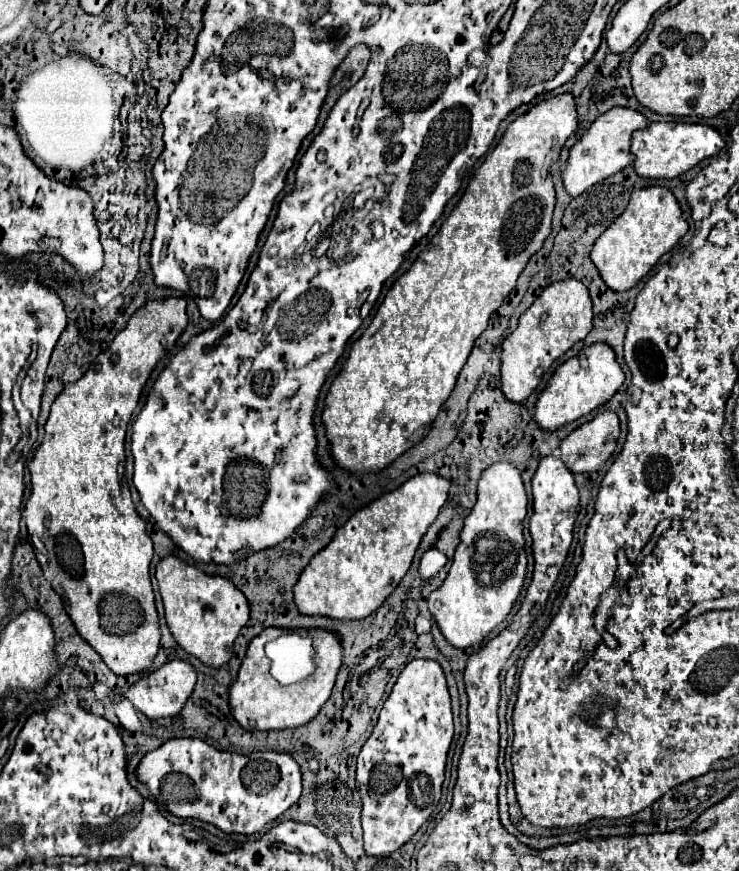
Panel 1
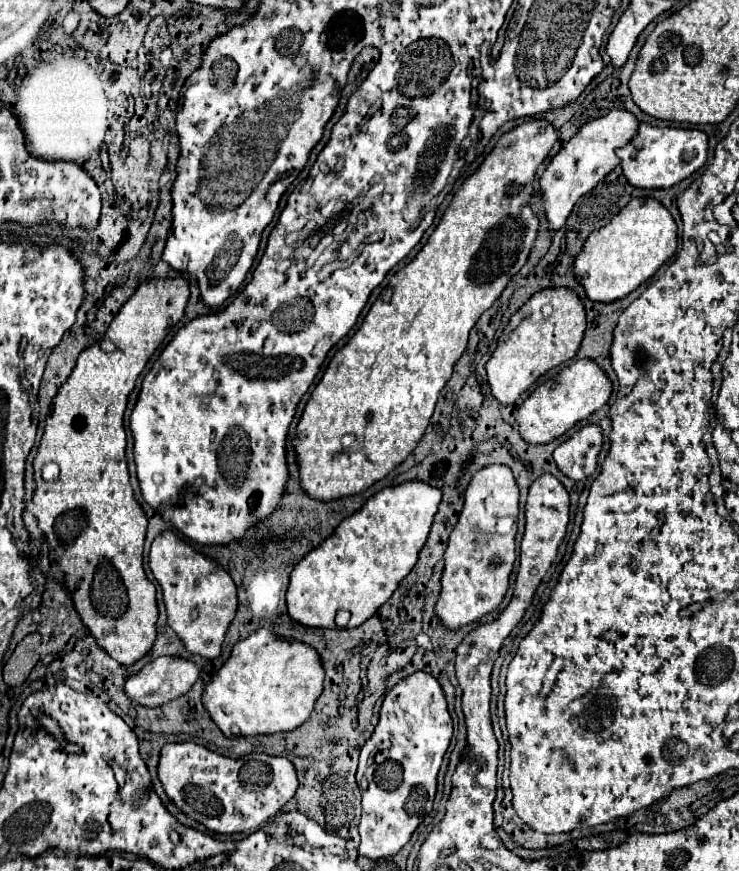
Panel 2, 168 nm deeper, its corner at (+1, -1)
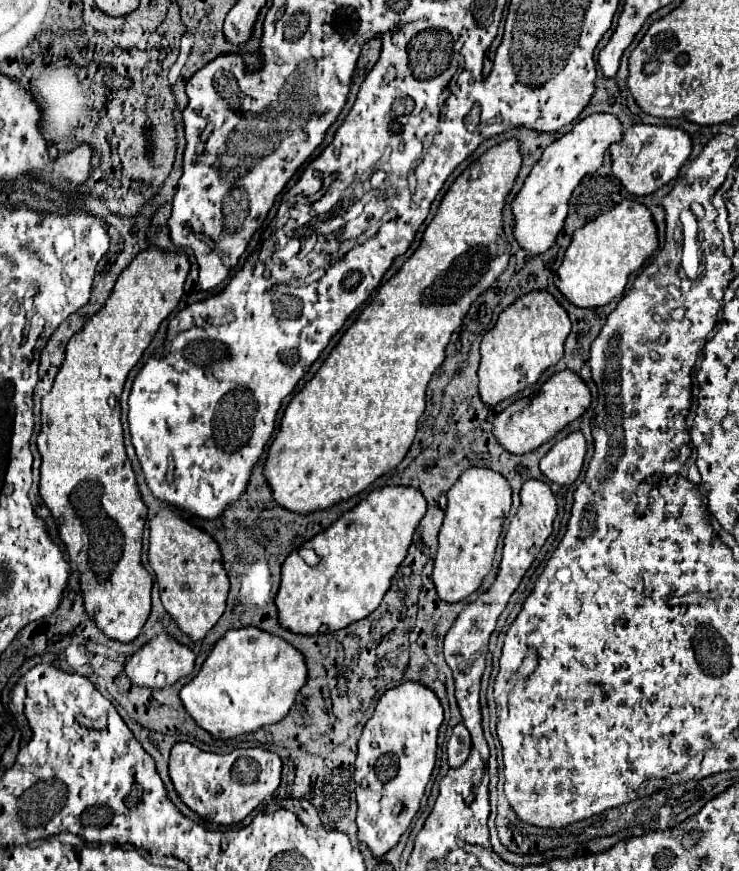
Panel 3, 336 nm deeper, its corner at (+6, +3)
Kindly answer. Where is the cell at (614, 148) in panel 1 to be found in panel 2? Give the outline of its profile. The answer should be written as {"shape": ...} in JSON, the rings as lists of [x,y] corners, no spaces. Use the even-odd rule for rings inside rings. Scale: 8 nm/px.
{"shape":[[[613,109],[605,117],[585,123],[577,131],[577,135],[573,135],[571,141],[561,147],[561,151],[551,159],[545,173],[541,175],[541,193],[551,229],[555,231],[561,229],[577,199],[587,191],[591,191],[601,179],[605,179],[605,175],[609,175],[609,171],[613,171],[621,163],[619,157],[615,155],[615,149],[625,147],[631,141],[631,137],[637,133],[637,127],[639,121],[633,113],[623,109]]]}

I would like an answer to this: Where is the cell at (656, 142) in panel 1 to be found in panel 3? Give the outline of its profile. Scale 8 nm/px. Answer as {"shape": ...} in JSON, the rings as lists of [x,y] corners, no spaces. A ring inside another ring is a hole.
{"shape":[[[632,125],[622,141],[610,147],[612,155],[612,171],[624,185],[624,189],[632,195],[644,197],[654,193],[656,189],[664,187],[672,179],[678,177],[682,165],[688,161],[692,151],[692,141],[688,133],[678,127],[660,127],[660,125]]]}

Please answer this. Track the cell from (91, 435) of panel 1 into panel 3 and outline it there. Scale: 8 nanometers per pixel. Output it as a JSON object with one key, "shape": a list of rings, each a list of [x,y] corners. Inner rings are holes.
{"shape":[[[148,247],[138,253],[118,275],[104,307],[68,341],[64,363],[56,373],[50,393],[42,399],[42,431],[38,435],[38,451],[42,455],[40,497],[52,511],[60,539],[66,545],[70,565],[80,571],[80,587],[88,617],[108,637],[122,643],[134,641],[150,615],[152,577],[140,563],[148,509],[142,501],[132,463],[124,449],[120,395],[130,369],[140,361],[160,323],[178,307],[188,271],[190,263],[184,253],[168,253],[158,247]]]}

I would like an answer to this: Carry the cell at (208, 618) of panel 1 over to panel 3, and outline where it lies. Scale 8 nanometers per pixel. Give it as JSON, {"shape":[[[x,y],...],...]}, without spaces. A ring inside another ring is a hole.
{"shape":[[[162,509],[150,521],[150,567],[156,573],[160,585],[160,597],[178,623],[178,627],[190,635],[194,641],[206,637],[206,633],[216,625],[226,609],[226,595],[230,589],[228,575],[222,567],[222,553],[214,539],[188,523],[182,515],[172,509]]]}

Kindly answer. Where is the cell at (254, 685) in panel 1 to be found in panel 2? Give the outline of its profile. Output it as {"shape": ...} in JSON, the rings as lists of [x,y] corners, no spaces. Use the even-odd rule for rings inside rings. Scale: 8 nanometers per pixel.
{"shape":[[[259,629],[233,647],[227,663],[205,687],[203,705],[225,737],[283,733],[301,727],[309,719],[315,701],[323,693],[323,681],[325,669],[313,647]]]}

